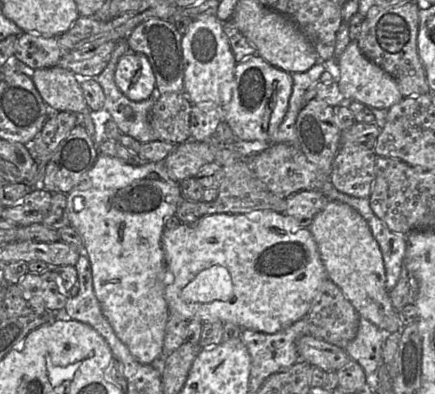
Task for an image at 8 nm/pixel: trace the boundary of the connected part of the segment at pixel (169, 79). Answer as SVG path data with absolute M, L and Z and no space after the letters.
M150 18L136 26L127 38L134 52L147 56L156 78L156 88L161 94L185 92L182 37L173 21Z

